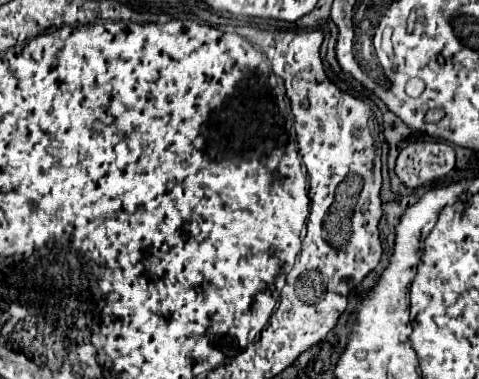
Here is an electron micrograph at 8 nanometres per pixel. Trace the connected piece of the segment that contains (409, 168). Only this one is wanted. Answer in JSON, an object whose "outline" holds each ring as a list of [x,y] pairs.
{"outline":[[[414,142],[408,144],[396,160],[396,176],[400,182],[416,190],[428,182],[444,178],[454,168],[454,150],[446,142]]]}

